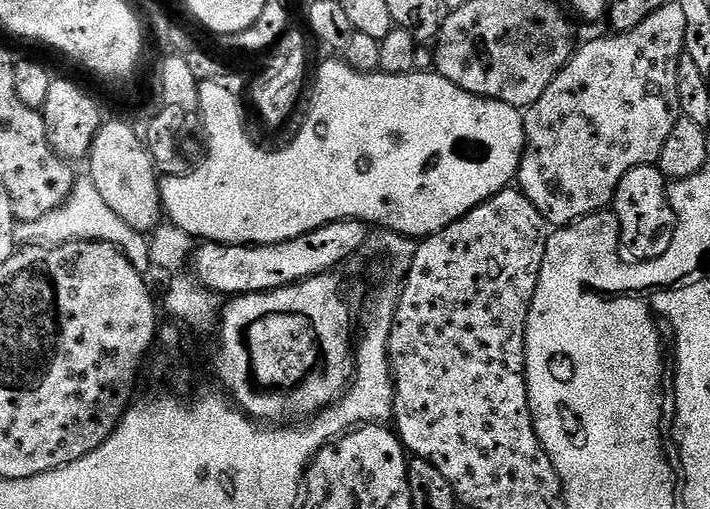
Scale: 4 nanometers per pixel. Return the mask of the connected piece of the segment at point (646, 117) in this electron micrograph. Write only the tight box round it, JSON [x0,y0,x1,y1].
[516,2,686,226]

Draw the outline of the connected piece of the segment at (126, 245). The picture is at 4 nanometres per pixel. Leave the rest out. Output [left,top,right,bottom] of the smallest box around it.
[14,174,194,273]

